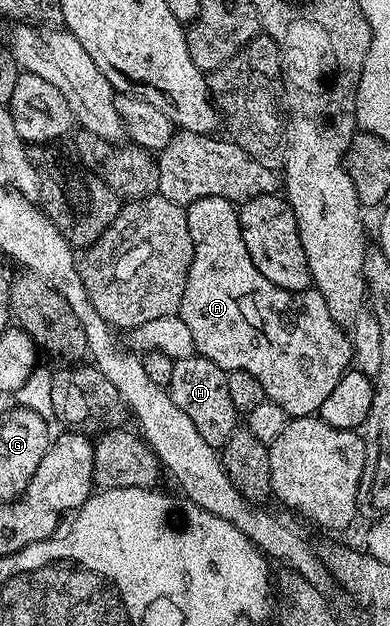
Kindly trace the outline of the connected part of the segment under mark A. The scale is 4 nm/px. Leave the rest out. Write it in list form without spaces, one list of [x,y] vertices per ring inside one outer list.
[[[205,196],[191,202],[186,211],[195,247],[178,315],[189,324],[198,357],[213,360],[213,364],[228,372],[240,370],[257,376],[261,388],[265,388],[267,401],[276,402],[288,419],[318,415],[329,392],[337,388],[341,376],[352,365],[352,339],[348,331],[333,320],[329,304],[325,304],[325,296],[319,290],[286,290],[261,276],[249,256],[249,248],[245,248],[245,240],[241,240],[236,203],[221,196]]]

